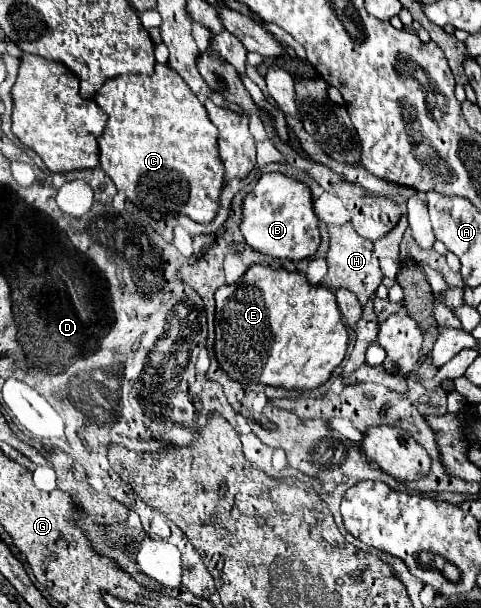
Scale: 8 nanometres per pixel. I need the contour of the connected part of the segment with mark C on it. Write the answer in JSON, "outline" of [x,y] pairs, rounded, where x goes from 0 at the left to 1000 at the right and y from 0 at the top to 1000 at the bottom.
{"outline":[[[326,104],[322,120],[314,127],[310,123],[252,123],[252,127],[218,133],[214,143],[193,156],[193,166],[222,186],[222,206],[202,229],[202,235],[206,235],[206,275],[235,294],[239,308],[247,314],[256,314],[272,334],[281,334],[289,344],[310,350],[310,357],[318,357],[318,360],[351,360],[351,357],[368,357],[368,354],[389,354],[410,367],[435,367],[447,357],[451,340],[455,340],[455,317],[464,308],[464,268],[459,268],[455,248],[451,248],[451,209],[435,199],[426,176],[401,156],[393,140],[351,107]]]}

